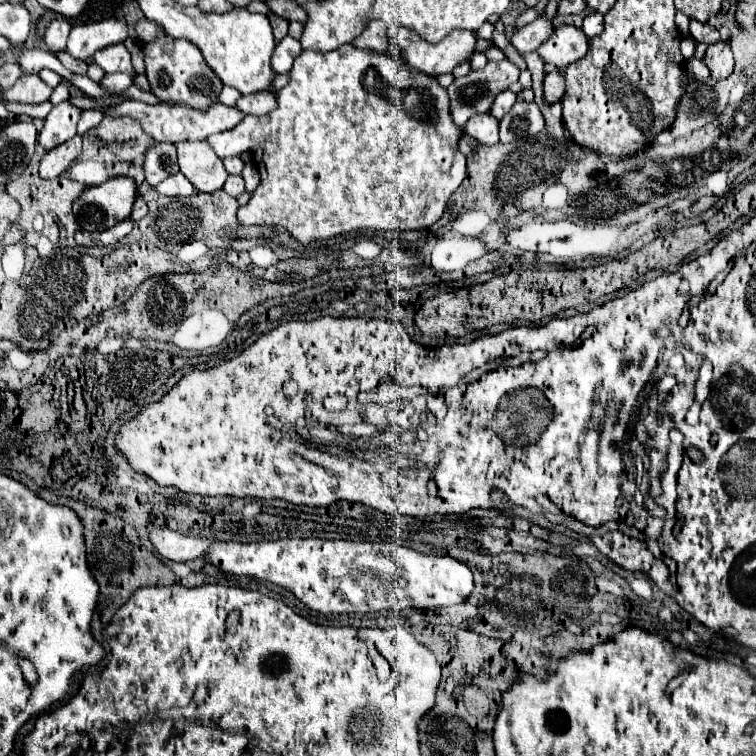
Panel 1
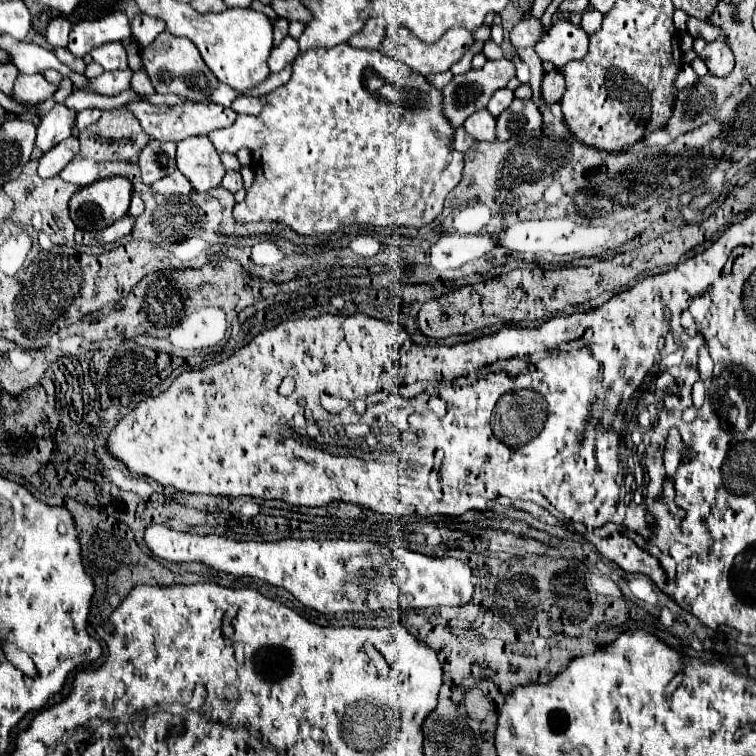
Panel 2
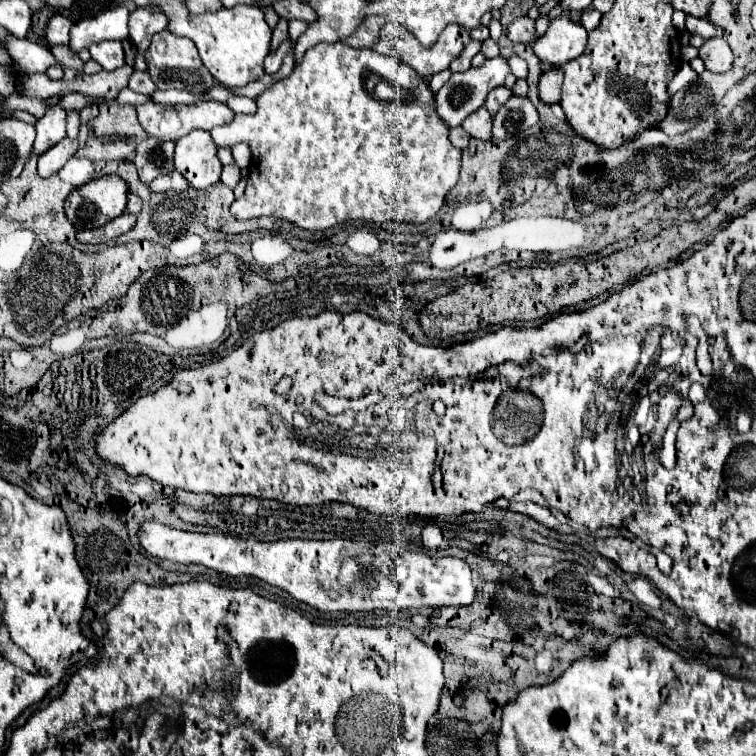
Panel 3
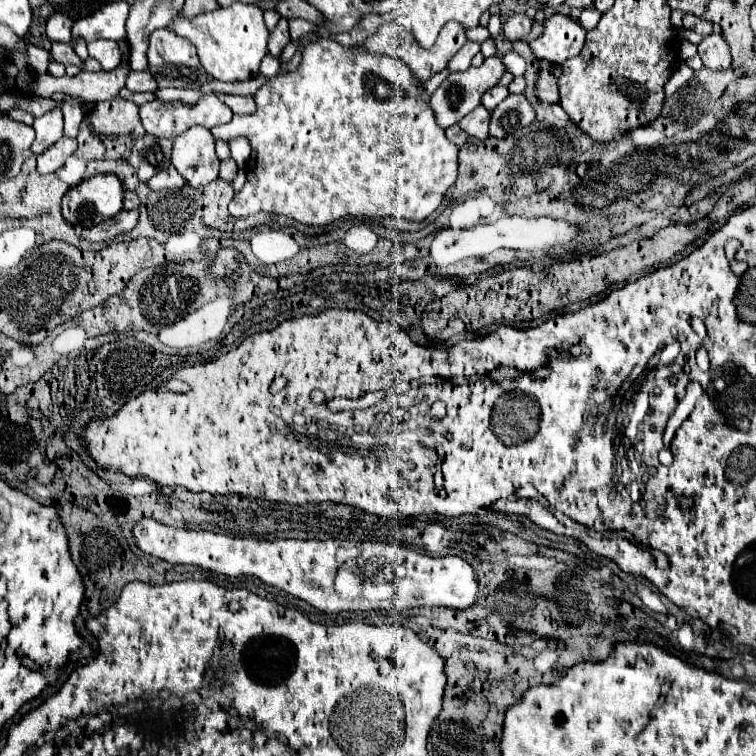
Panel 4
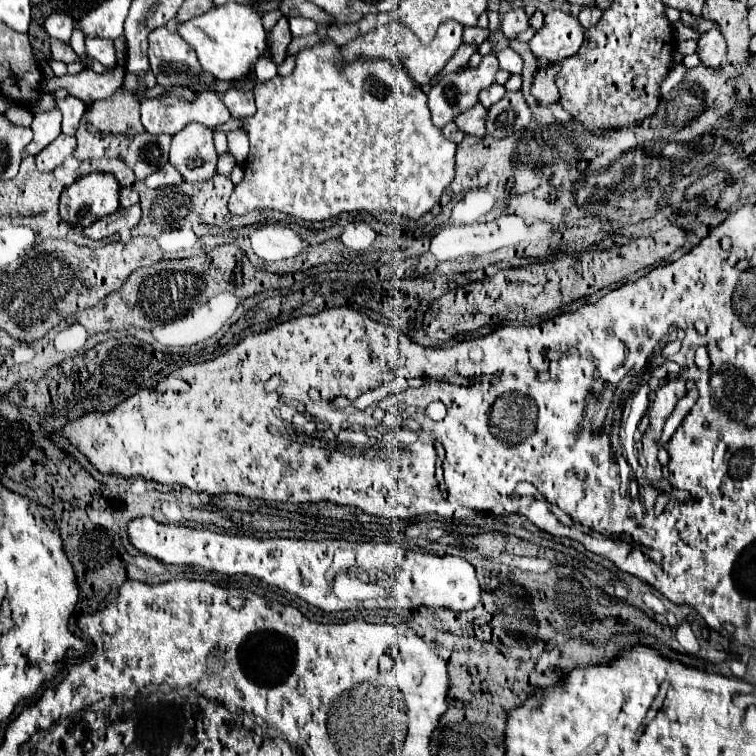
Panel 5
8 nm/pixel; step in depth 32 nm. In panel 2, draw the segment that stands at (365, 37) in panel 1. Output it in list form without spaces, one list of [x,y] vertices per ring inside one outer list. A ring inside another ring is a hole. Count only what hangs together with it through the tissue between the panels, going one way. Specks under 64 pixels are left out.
[[[370,18],[362,32],[352,36],[348,40],[350,46],[354,48],[366,48],[366,50],[380,50],[380,46],[384,44],[384,34],[386,34],[386,22],[384,18]]]

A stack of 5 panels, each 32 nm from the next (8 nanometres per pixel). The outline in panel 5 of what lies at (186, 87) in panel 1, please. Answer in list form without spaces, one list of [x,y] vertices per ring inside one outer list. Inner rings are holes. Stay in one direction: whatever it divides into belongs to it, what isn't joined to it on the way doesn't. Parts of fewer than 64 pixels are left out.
[[[168,26],[152,32],[148,54],[152,54],[150,70],[160,86],[190,86],[192,82],[202,84],[200,74],[204,70],[200,68],[196,50]]]

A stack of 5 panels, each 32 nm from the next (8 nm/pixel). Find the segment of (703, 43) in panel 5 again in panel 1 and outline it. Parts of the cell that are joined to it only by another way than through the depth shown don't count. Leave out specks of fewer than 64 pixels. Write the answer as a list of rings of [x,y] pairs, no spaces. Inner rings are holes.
[[[716,42],[710,44],[704,56],[704,64],[710,68],[714,80],[724,80],[732,74],[734,70],[734,60],[732,60],[732,50],[726,42]]]

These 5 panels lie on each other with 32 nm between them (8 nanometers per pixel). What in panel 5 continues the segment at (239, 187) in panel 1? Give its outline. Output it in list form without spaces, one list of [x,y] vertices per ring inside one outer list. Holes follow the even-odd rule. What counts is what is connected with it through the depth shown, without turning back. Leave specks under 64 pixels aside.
[[[226,154],[226,156],[220,156],[220,160],[218,160],[218,172],[222,174],[222,176],[228,176],[230,178],[230,174],[232,174],[232,168],[236,166],[236,160],[234,160],[234,156],[232,154]]]

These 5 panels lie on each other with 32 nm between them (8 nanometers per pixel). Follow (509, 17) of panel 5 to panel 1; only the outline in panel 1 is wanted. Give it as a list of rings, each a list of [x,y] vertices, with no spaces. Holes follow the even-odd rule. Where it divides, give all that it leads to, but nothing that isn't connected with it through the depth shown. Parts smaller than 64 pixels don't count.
[[[538,18],[536,22],[516,30],[510,36],[510,42],[520,54],[528,54],[528,52],[536,52],[538,46],[544,40],[548,40],[548,36],[552,34],[554,34],[554,24],[548,22],[548,18]]]

